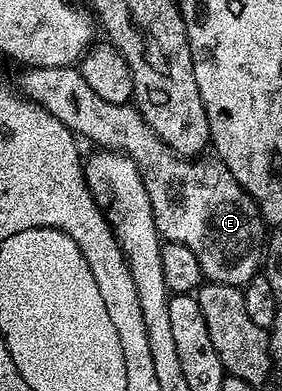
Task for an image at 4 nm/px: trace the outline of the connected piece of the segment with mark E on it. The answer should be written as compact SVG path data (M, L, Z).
M78 66L27 67L24 72L17 87L32 103L53 113L76 136L92 139L96 148L121 151L135 162L148 191L160 238L188 245L197 254L208 282L243 287L258 274L265 245L263 215L226 165L214 158L180 157L157 137L138 107L97 97Z

